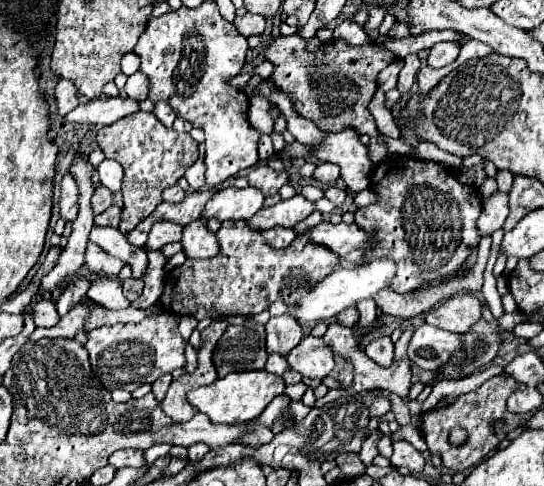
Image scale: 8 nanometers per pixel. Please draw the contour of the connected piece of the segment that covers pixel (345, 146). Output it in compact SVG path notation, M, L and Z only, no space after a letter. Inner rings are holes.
M344 128L344 130L338 130L338 132L324 132L324 138L318 146L306 146L298 140L294 140L292 144L286 144L286 148L282 152L276 152L278 158L282 160L290 160L290 158L308 158L308 156L314 156L322 162L332 162L332 164L338 164L340 166L340 176L344 178L348 190L352 192L360 192L364 188L370 186L370 172L374 168L372 160L368 158L368 148L362 144L360 140L360 132L356 128Z

